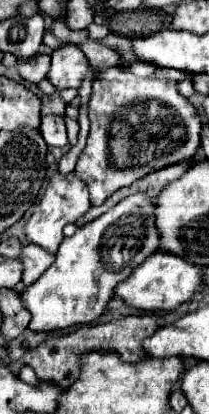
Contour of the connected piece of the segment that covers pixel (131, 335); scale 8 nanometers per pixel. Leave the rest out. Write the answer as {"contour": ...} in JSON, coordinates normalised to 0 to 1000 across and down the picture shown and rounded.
{"contour":[[[742,761],[598,766],[445,790],[388,790],[321,814],[340,843],[493,843],[550,848],[608,877],[703,867],[684,848],[684,819],[722,814],[761,795]]]}

